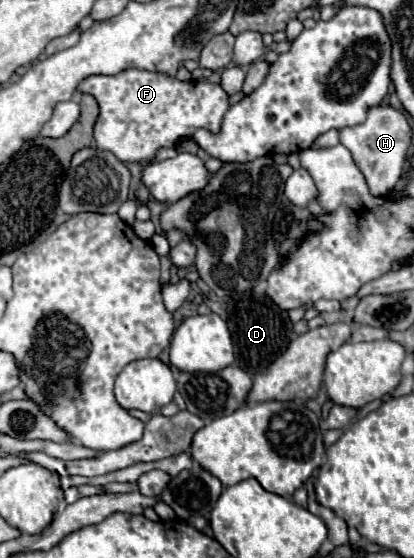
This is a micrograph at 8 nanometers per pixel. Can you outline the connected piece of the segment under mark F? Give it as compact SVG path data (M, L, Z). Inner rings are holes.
M126 69L118 75L92 75L78 89L94 95L100 105L93 133L97 148L114 153L120 161L142 165L152 161L156 149L174 147L176 141L192 137L196 129L220 133L224 113L230 109L228 93L218 83L178 81L176 77L144 69ZM148 115L154 115L154 127L144 127Z

